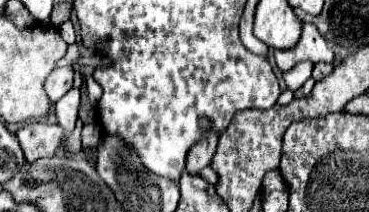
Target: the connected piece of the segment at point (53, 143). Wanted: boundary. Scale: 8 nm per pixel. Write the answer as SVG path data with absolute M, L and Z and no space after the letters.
M32 122L22 126L16 136L20 140L26 160L34 162L44 156L54 156L60 150L60 144L64 140L64 128L60 128L58 124Z

